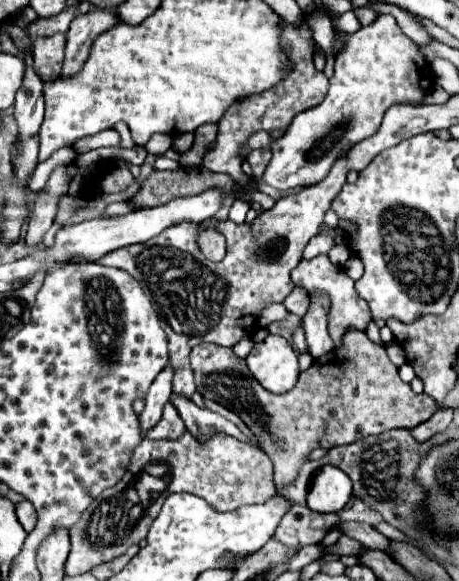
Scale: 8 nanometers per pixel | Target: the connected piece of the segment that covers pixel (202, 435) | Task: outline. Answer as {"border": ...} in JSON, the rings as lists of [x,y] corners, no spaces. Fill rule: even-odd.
{"border":[[[171,395],[171,403],[177,407],[181,419],[187,425],[187,431],[197,437],[199,441],[205,441],[217,433],[229,433],[229,435],[249,443],[255,447],[259,447],[257,443],[252,443],[231,421],[227,421],[225,417],[209,411],[209,409],[199,409],[195,403],[191,403],[189,399],[181,397],[181,395]]]}

